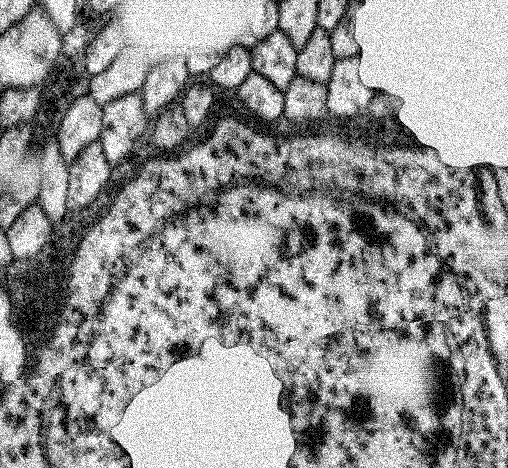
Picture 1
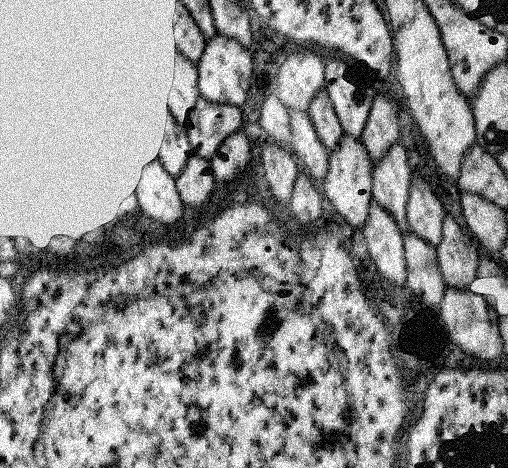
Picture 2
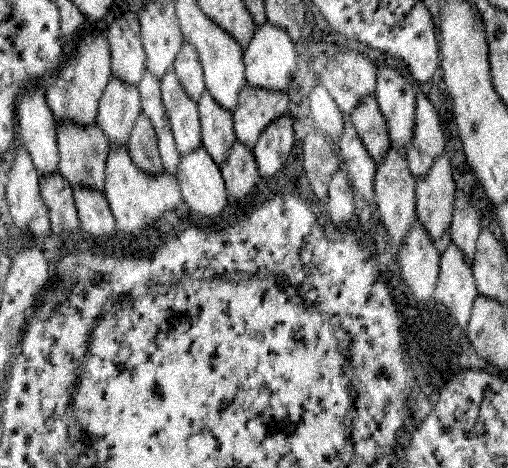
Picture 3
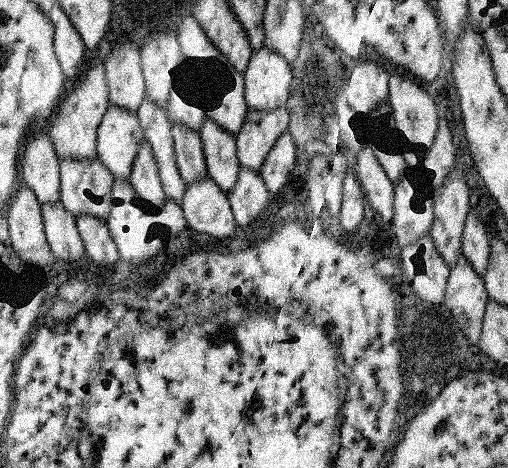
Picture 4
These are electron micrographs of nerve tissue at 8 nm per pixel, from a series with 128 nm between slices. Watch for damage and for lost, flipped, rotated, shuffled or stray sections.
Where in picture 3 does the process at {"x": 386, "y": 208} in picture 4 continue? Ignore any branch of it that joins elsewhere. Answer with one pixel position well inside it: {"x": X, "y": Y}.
{"x": 362, "y": 168}

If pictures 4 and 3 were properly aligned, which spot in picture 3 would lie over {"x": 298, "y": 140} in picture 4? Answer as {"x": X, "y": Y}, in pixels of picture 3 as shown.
{"x": 302, "y": 131}

